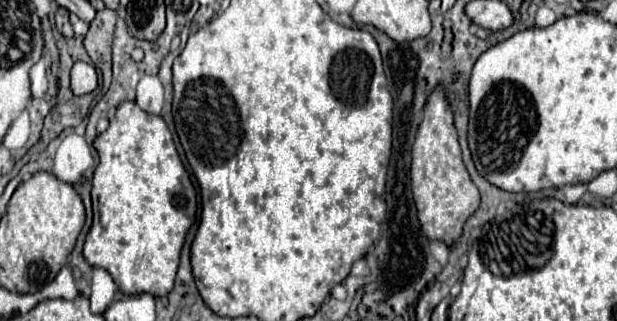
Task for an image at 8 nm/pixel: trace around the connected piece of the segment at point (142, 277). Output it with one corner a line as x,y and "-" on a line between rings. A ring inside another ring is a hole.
123,102
109,128
97,136
93,146
99,152
99,166
95,168
91,190
93,224
85,240
83,256
91,266
105,268
123,294
147,292
151,296
165,296
173,290
179,254
197,214
197,192
181,164
171,132
161,116
139,110
135,102

